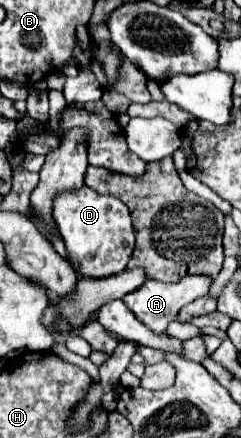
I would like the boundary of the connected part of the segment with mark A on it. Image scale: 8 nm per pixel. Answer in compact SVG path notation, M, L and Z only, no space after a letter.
M189 274L185 276L183 280L179 282L173 282L173 284L165 284L165 282L159 282L159 280L147 280L139 290L135 292L129 292L123 296L123 302L129 306L129 310L145 324L145 326L151 326L153 332L161 334L167 330L167 326L177 318L179 310L185 306L185 304L191 304L195 298L201 298L209 292L209 286L211 286L211 276L205 276L205 274Z

